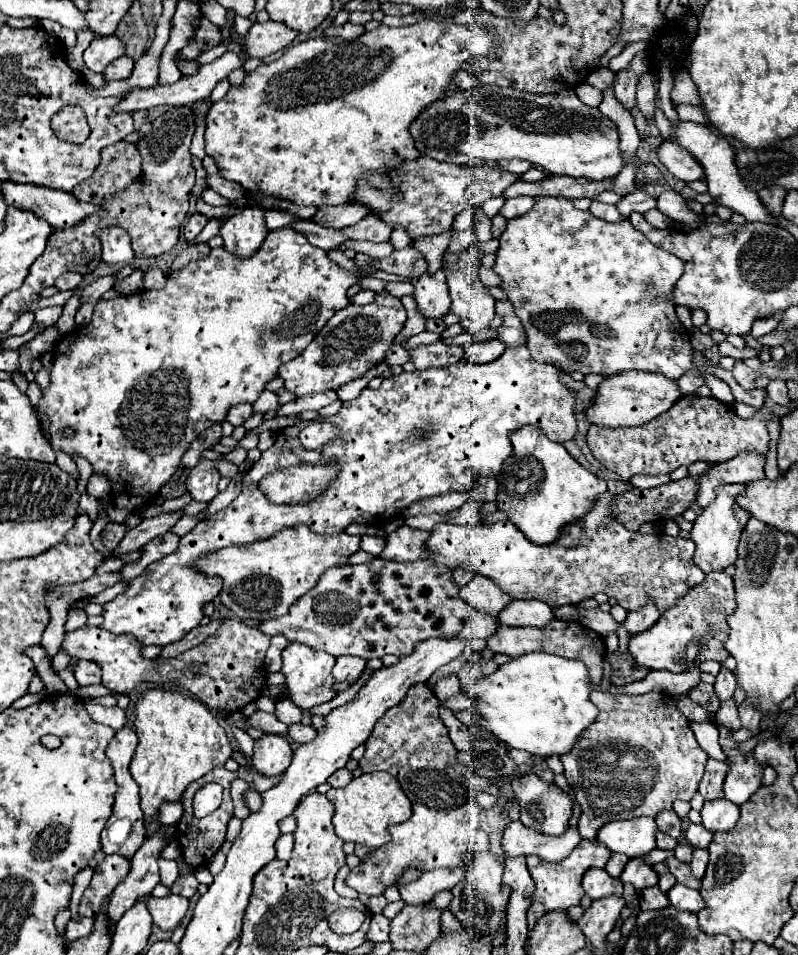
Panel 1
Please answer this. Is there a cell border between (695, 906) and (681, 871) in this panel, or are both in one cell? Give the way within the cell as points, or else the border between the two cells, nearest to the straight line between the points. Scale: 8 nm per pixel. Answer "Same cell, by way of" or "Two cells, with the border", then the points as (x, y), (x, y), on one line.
Two cells, with the border (677, 882), (681, 883), (682, 885), (687, 885), (692, 889), (700, 890)

